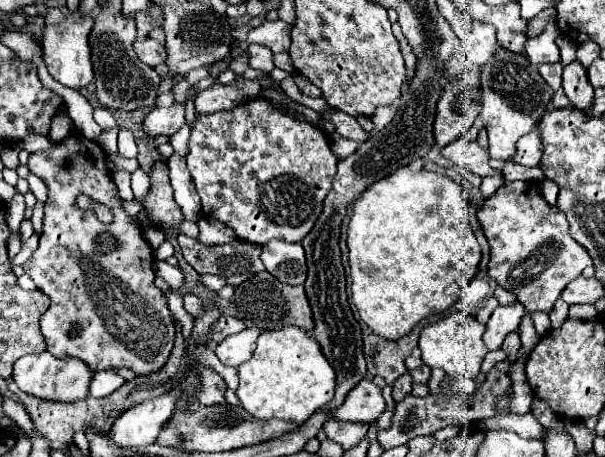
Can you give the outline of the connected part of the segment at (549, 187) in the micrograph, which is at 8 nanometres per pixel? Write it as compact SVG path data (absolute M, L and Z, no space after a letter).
M545 179L542 181L542 184L540 183L540 193L542 193L542 196L547 201L549 205L555 206L557 203L557 196L559 193L559 187L556 183L554 183L551 180Z

